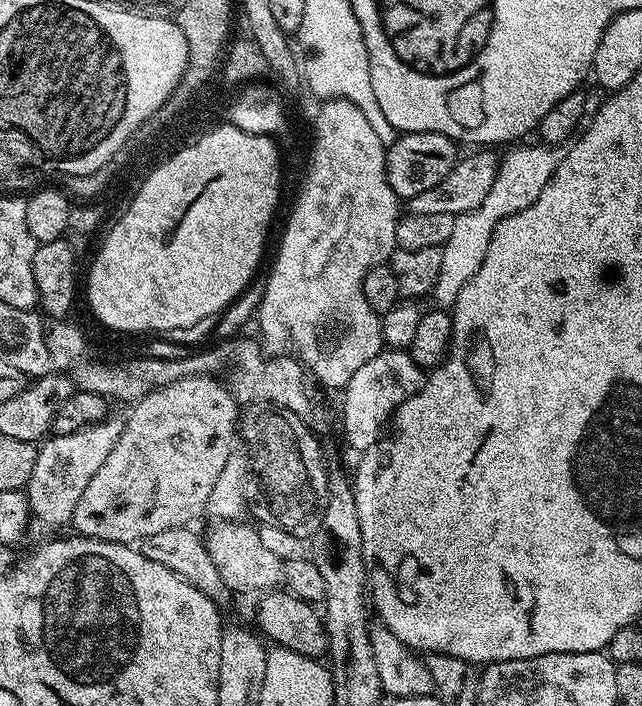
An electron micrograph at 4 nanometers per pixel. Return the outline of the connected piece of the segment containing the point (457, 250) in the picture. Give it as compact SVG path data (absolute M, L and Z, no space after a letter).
M520 146L509 147L509 152L499 157L494 186L490 186L486 202L478 206L478 210L468 213L472 220L468 220L468 224L454 222L454 234L450 234L443 246L442 270L438 274L438 282L434 289L434 297L436 296L437 302L440 303L437 305L450 306L455 302L462 286L466 286L466 282L474 278L478 266L482 266L496 223L534 203L538 194L542 194L542 190L550 182L552 172L559 166L565 154L565 149L560 146L516 147Z

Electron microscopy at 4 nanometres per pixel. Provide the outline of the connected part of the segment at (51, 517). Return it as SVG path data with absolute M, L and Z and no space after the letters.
M109 418L101 424L91 424L74 434L52 434L39 445L34 470L26 485L28 506L33 517L38 516L48 524L71 521L72 512L82 498L82 492L89 485L111 448L124 429L124 420Z

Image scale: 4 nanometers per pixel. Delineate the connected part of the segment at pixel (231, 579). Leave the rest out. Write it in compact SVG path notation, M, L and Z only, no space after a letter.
M221 520L213 523L213 528L206 532L208 553L214 561L218 574L222 574L222 582L233 593L256 592L263 594L281 587L284 579L284 568L281 560L266 546L262 546L262 538L255 527L244 524L240 520Z

